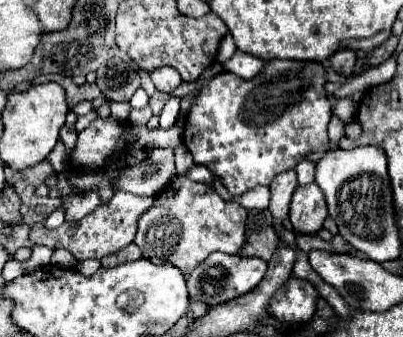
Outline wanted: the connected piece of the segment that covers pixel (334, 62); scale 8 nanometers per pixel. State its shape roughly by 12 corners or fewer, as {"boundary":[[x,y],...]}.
{"boundary":[[337,50],[329,58],[335,72],[353,74],[355,60],[353,50]]}

